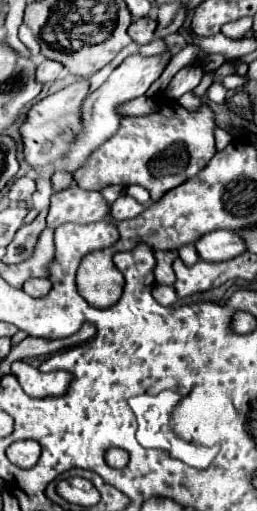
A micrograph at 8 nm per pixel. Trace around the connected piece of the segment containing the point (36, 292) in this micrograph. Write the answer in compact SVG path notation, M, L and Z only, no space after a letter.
M32 278L32 280L26 280L24 282L24 288L22 288L26 294L30 294L30 296L46 296L48 292L50 292L50 282L46 280L46 278L40 278L40 280L36 280L36 278Z

